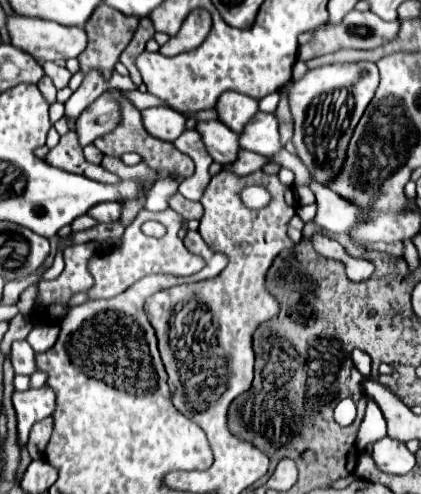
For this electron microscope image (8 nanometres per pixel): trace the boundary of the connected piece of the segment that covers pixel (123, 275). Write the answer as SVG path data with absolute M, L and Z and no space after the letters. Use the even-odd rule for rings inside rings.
M172 209L152 213L152 211L140 211L138 217L126 227L122 235L120 247L112 251L100 251L88 261L88 271L94 277L94 285L88 289L88 299L112 299L120 293L124 293L130 285L134 285L138 279L152 275L152 273L164 273L164 275L194 275L198 273L206 263L200 255L194 255L186 249L182 239L178 237L182 225L182 217L176 215ZM148 219L160 221L166 227L166 235L156 239L156 237L146 237L140 231L140 225Z

